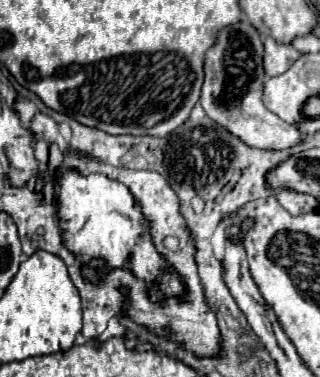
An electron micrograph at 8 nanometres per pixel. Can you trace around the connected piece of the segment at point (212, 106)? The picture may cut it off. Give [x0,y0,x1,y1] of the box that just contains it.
[200,20,304,150]

